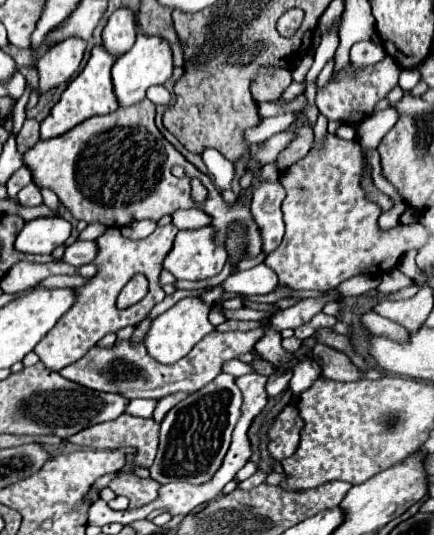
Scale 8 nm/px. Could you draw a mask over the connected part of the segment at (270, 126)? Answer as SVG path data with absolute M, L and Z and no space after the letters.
M286 113L274 117L264 118L260 125L248 129L244 133L244 138L248 145L265 141L272 135L285 131L296 118L297 113Z

